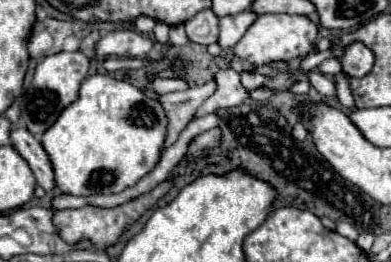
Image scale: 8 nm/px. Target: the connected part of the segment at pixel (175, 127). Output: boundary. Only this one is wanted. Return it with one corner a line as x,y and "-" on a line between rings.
209,80
201,86
193,86
185,92
171,92
171,94
163,94
159,96
165,112
167,112
167,138
165,138
165,148
169,148
171,144
175,144
177,136
181,134
181,130
189,124
189,120
193,118
195,110
203,104
203,100
207,100
213,92
217,90
215,80

